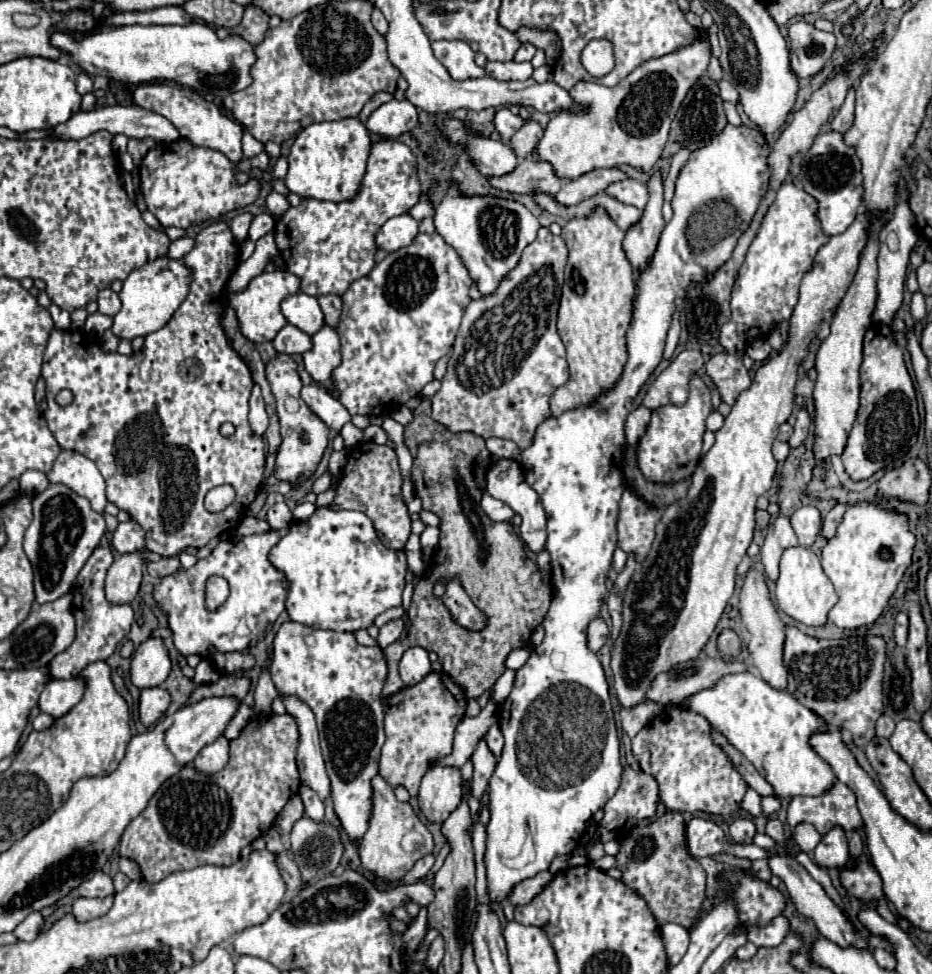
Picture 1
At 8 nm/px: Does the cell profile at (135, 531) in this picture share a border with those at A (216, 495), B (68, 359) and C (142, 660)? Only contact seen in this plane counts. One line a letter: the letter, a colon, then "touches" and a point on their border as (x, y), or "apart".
A: apart
B: touches (143, 529)
C: apart

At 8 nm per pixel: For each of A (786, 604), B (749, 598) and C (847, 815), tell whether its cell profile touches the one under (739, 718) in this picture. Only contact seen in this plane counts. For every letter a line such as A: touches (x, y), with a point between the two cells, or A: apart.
A: apart
B: touches (767, 682)
C: touches (814, 795)

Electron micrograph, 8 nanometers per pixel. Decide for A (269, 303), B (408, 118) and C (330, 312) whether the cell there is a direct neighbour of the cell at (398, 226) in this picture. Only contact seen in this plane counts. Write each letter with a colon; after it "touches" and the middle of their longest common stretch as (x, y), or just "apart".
A: apart
B: apart
C: apart

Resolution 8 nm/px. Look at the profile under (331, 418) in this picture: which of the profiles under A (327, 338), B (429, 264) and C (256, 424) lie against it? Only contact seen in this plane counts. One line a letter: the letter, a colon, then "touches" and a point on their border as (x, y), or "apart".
A: touches (325, 389)
B: touches (344, 406)
C: apart

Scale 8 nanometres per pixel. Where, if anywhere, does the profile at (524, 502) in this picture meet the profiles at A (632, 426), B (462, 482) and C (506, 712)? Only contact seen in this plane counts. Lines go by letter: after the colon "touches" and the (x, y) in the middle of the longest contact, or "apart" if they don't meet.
A: apart
B: touches (485, 473)
C: touches (539, 499)

